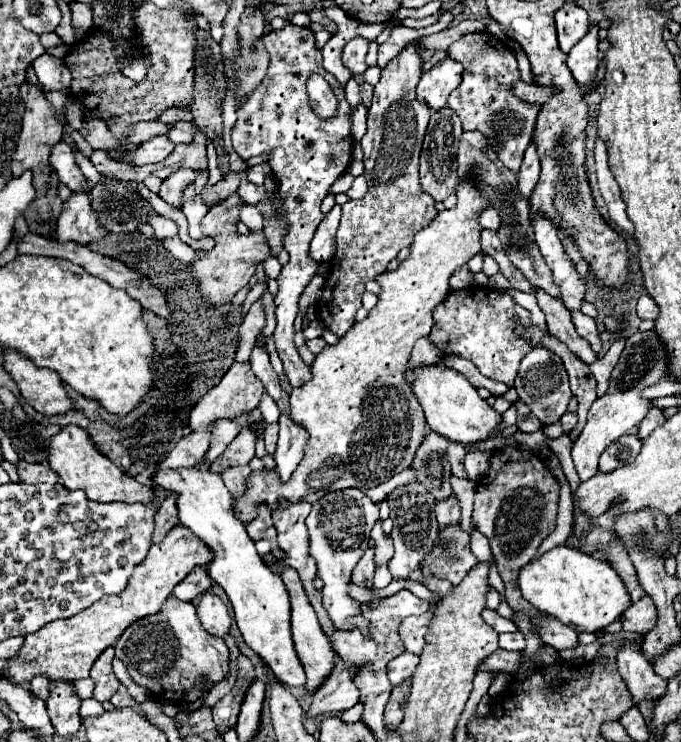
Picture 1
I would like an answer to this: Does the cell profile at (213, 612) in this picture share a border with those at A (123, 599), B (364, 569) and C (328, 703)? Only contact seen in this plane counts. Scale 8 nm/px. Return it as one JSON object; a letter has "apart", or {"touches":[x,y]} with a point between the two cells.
{"A":"apart","B":"apart","C":"apart"}

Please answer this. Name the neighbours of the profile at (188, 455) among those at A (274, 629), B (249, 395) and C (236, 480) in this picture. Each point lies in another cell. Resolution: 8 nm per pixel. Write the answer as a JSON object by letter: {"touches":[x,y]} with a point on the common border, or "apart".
{"A":{"touches":[178,468]},"B":{"touches":[199,429]},"C":"apart"}

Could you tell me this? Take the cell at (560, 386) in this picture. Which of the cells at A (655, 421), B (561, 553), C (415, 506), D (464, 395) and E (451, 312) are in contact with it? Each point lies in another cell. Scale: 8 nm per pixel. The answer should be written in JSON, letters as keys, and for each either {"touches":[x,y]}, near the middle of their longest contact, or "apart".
{"A":"apart","B":"apart","C":"apart","D":"apart","E":{"touches":[519,365]}}

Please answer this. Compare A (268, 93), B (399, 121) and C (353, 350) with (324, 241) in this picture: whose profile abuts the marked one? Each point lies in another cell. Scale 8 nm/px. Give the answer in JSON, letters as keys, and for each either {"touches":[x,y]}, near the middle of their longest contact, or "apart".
{"A":{"touches":[311,241]},"B":{"touches":[340,218]},"C":"apart"}

